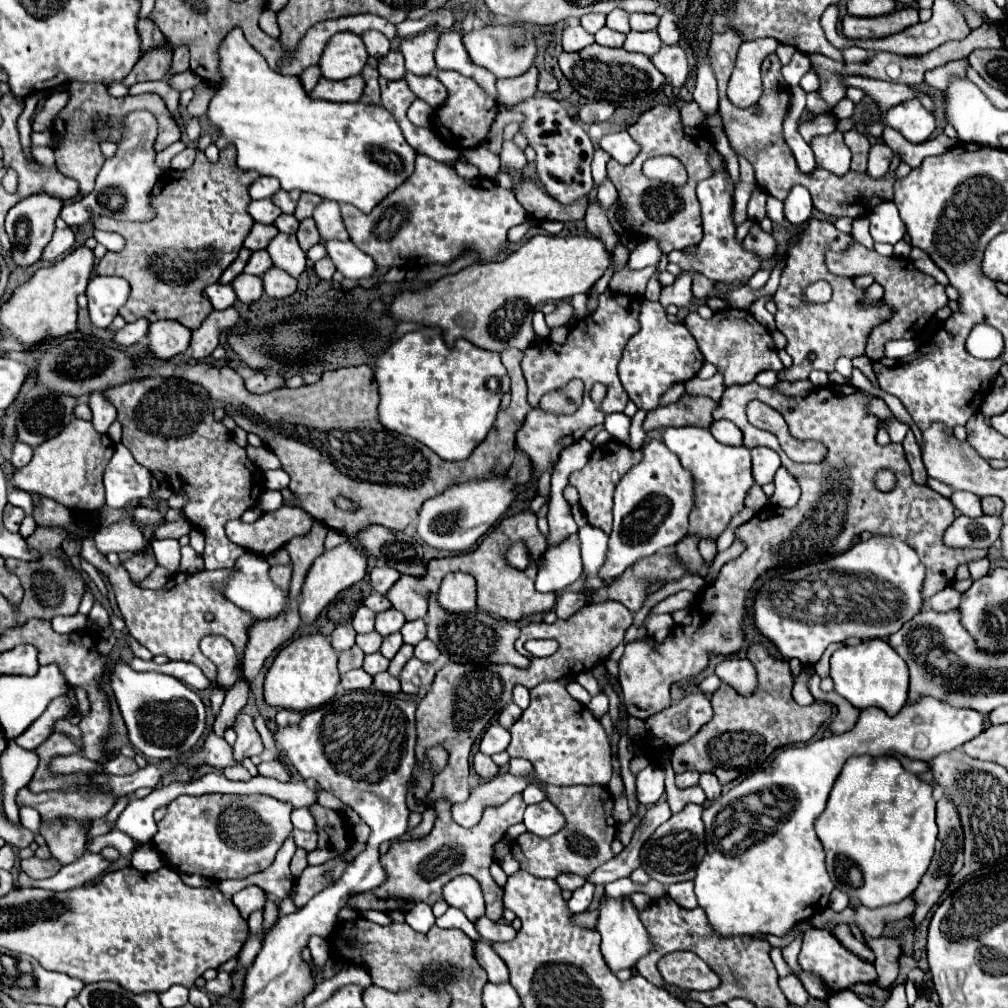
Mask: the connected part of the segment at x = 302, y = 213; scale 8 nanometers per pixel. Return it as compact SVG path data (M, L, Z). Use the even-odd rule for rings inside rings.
M302 192L300 200L298 200L298 204L296 204L294 218L296 218L298 222L304 220L304 218L310 218L312 212L314 212L314 208L316 208L320 202L322 202L320 196L314 196L314 194L310 194L310 192Z

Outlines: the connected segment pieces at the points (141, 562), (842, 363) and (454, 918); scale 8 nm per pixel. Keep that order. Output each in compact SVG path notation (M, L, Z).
M130 554L130 556L124 556L122 566L124 566L126 572L130 574L130 578L138 582L138 580L144 580L144 576L150 574L150 572L154 570L156 564L154 564L154 560L152 560L150 556L142 558L142 556L134 556L134 554Z
M840 358L840 360L836 362L836 372L840 372L840 374L844 376L846 384L852 382L852 370L854 370L854 366L852 366L852 362L850 362L848 358Z
M448 908L446 914L442 914L436 920L436 926L438 928L458 928L464 934L468 934L472 940L478 940L480 938L480 934L474 930L474 924L470 924L470 920L458 908Z

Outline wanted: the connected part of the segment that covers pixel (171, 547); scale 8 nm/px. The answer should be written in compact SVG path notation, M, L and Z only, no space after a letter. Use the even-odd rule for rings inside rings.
M150 538L152 542L152 550L156 554L156 560L160 566L164 566L166 570L170 570L172 574L180 570L180 544L178 540L158 540L158 538Z

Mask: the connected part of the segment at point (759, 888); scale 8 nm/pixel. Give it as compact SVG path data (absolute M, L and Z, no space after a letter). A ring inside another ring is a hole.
M924 696L918 704L906 704L902 708L902 712L898 712L896 716L888 716L886 712L882 712L880 708L866 708L860 712L860 718L856 722L856 726L850 732L838 734L838 736L828 736L822 740L816 740L804 748L786 748L770 763L759 768L756 772L748 774L747 777L733 787L727 794L720 797L721 805L726 807L738 800L742 796L752 793L759 793L762 790L770 790L772 786L780 786L780 788L790 788L794 792L794 810L788 816L786 822L778 822L778 830L776 834L766 834L764 840L750 840L750 836L742 842L736 842L736 838L730 842L730 834L718 834L716 828L724 822L724 812L720 804L712 804L704 808L702 820L706 822L706 856L702 860L702 864L698 866L698 874L694 880L696 886L696 896L698 896L698 904L706 910L706 916L712 924L712 928L722 934L722 936L750 936L750 934L774 934L774 936L786 936L794 924L812 918L814 914L822 912L828 908L830 902L830 892L834 890L834 884L826 872L826 864L824 864L824 848L822 842L818 840L816 832L814 832L814 820L818 814L822 814L828 794L844 766L844 762L850 756L884 756L886 752L894 750L900 754L906 754L908 758L914 760L932 760L934 756L954 750L962 744L966 744L968 740L976 738L986 722L986 714L974 712L974 710L958 710L952 708L944 702L938 702L930 696Z

